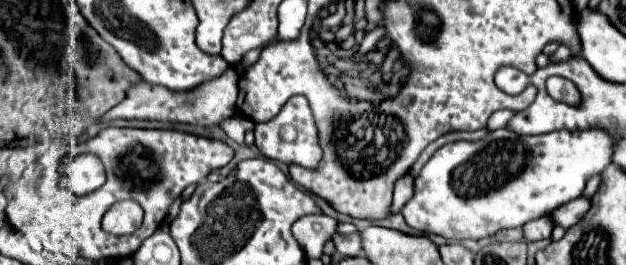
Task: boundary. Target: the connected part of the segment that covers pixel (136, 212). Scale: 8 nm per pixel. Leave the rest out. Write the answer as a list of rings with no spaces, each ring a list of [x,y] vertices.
[[[130,199],[128,201],[118,201],[118,203],[114,203],[104,213],[104,217],[102,217],[102,229],[108,231],[108,233],[112,233],[112,235],[124,235],[126,233],[126,223],[131,223],[129,225],[132,225],[132,220],[131,222],[126,222],[126,219],[136,219],[136,222],[138,222],[138,219],[141,219],[143,216],[144,211],[137,202],[130,201]]]

